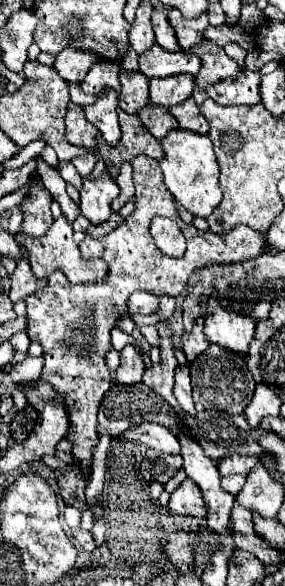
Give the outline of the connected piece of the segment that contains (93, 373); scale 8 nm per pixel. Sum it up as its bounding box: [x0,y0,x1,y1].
[25,156,267,476]

